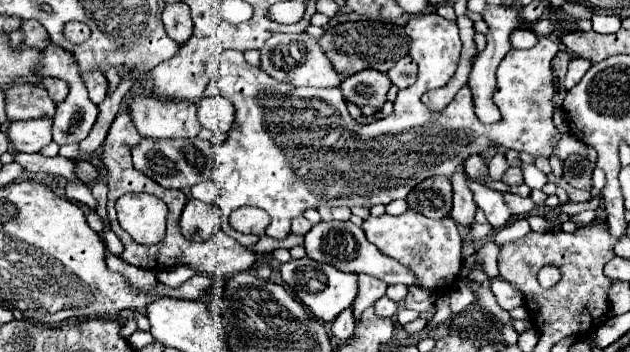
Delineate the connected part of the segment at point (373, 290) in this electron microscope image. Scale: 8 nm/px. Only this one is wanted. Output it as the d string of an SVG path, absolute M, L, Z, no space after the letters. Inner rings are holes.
M366 274L358 275L358 293L352 305L353 315L359 321L363 311L386 294L386 284L382 280L370 278Z

